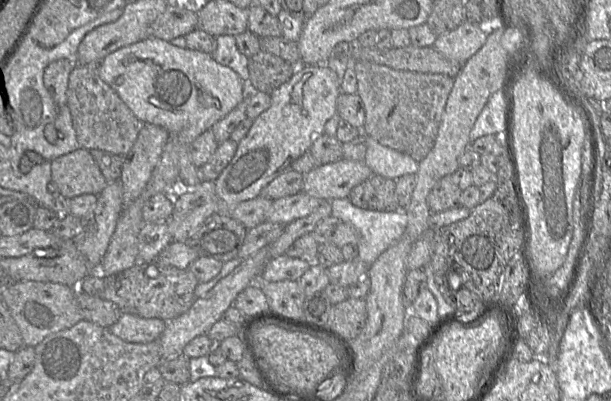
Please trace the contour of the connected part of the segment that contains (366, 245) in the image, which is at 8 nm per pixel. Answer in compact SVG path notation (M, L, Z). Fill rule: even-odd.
M348 198L334 199L330 203L331 216L351 225L359 234L358 258L368 266L400 239L407 225L405 210L365 210L353 205Z

